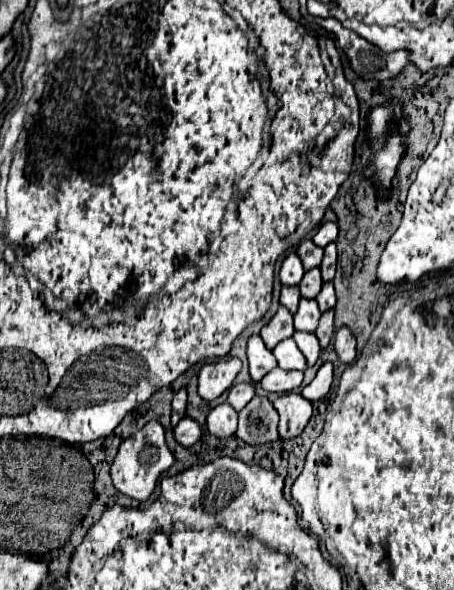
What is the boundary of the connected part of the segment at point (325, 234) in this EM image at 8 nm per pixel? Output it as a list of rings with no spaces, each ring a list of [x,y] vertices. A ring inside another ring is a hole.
[[[326,221],[320,225],[320,229],[316,231],[316,235],[312,237],[316,245],[320,247],[326,247],[330,241],[336,241],[338,239],[338,225],[332,223],[332,221]]]

